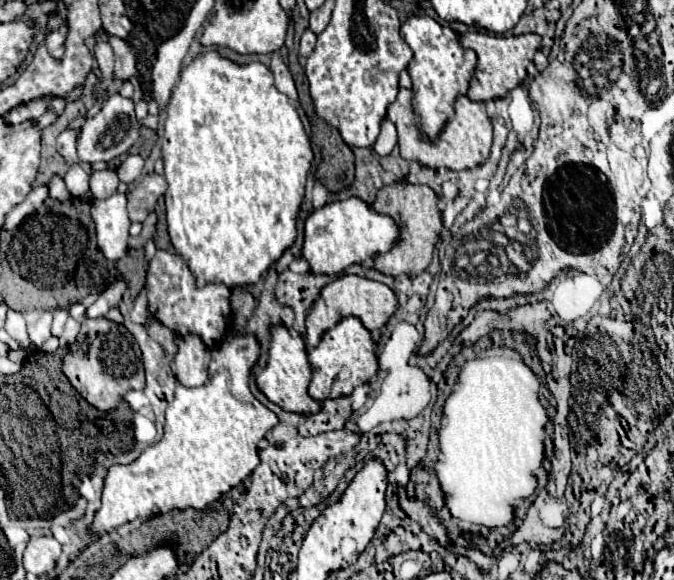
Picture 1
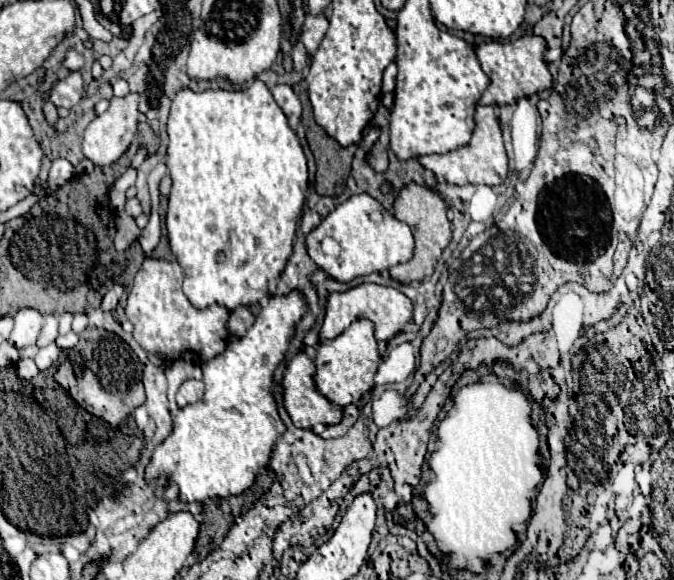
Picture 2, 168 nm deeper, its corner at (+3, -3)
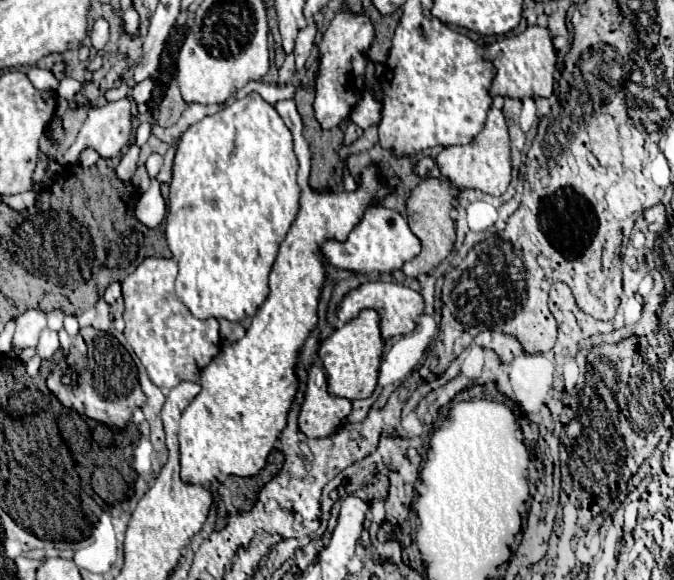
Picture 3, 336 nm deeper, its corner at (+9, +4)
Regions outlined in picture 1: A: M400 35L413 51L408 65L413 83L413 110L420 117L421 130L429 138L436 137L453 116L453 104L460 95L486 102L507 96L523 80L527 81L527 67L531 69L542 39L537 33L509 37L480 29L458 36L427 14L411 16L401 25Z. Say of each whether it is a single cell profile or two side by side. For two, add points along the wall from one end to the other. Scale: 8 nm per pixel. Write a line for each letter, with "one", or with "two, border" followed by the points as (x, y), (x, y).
A: two, border (458, 36), (458, 42), (470, 48), (476, 55), (476, 63), (468, 81), (466, 94)

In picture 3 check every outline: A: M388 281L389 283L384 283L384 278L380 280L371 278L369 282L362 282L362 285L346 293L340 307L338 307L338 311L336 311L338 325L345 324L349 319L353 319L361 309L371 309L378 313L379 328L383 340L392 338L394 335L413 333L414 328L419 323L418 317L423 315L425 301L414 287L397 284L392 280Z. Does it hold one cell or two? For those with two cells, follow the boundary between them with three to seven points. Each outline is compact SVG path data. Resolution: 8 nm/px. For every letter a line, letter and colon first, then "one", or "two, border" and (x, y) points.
A: one

